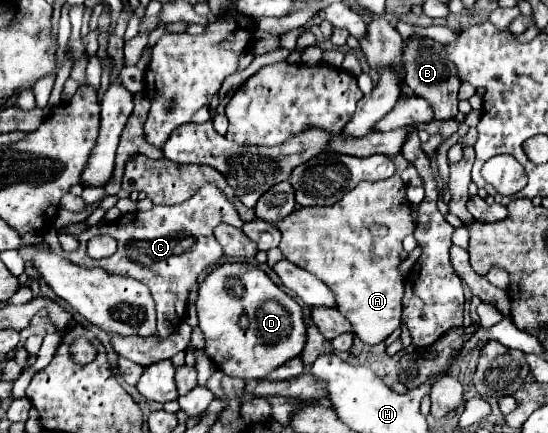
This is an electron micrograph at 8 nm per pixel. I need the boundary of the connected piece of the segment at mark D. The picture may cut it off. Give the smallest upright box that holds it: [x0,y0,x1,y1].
[197,263,307,379]

